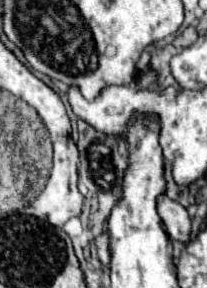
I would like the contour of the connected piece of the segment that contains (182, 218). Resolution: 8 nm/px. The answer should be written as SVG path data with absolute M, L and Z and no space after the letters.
M160 194L158 196L158 214L160 214L170 238L180 240L180 242L188 242L190 216L184 206L180 206L176 200L170 200L166 194Z

